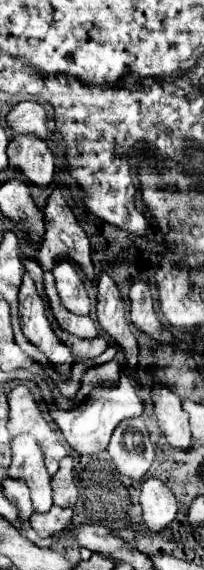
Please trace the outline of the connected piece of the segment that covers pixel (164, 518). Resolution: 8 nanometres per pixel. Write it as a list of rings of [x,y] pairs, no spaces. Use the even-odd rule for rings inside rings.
[[[146,479],[140,493],[142,519],[152,533],[160,533],[170,527],[178,513],[174,493],[158,479]]]

